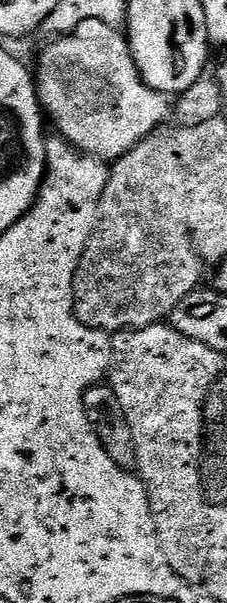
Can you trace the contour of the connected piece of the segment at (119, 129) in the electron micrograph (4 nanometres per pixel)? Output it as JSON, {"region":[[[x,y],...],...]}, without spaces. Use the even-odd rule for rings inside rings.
{"region":[[[88,19],[80,23],[73,33],[59,36],[38,57],[36,69],[36,90],[43,114],[58,128],[57,136],[79,153],[97,158],[103,163],[113,163],[123,157],[132,147],[136,147],[149,133],[163,124],[166,116],[171,116],[172,101],[165,93],[157,93],[142,82],[138,74],[138,64],[130,50],[129,40],[117,33],[109,21]]]}

